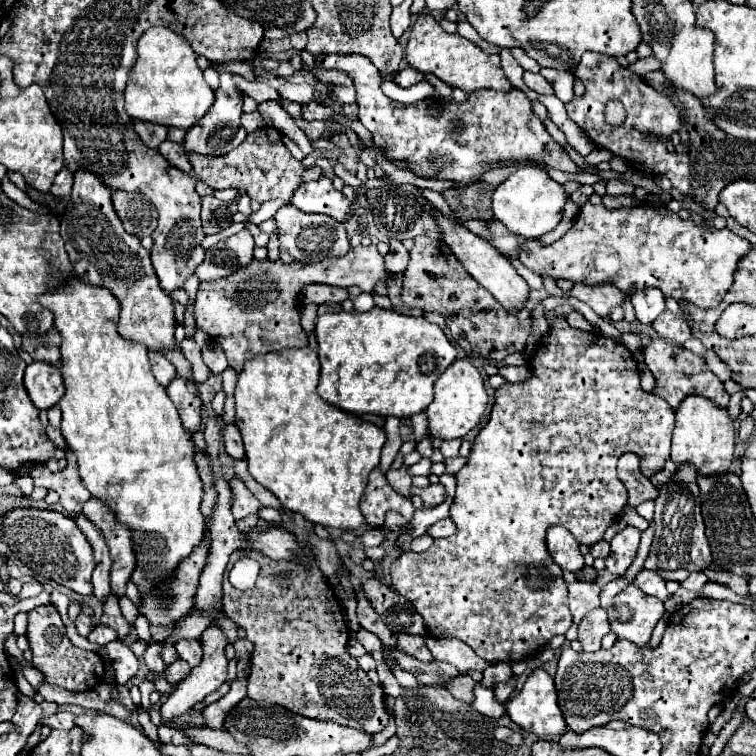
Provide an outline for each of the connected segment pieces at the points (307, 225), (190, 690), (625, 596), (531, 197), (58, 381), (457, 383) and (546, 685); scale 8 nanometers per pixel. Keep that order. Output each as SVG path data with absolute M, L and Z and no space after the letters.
M288 204L276 212L274 220L276 220L278 240L280 240L280 252L288 252L296 262L316 262L318 258L340 258L350 250L344 224L330 216L306 214L294 208L292 204Z
M214 624L210 626L210 630L204 630L206 634L202 634L202 650L204 650L204 658L202 662L190 670L190 674L178 684L176 692L172 692L168 696L168 700L160 706L160 716L162 716L162 724L170 724L174 720L178 720L180 716L188 714L192 710L192 706L200 700L204 700L208 694L212 694L214 690L218 690L224 680L226 680L226 668L228 668L228 660L224 656L224 646L226 646L226 636L220 632L220 628Z
M626 586L608 608L608 622L618 638L630 640L636 646L648 646L656 622L664 614L664 604L658 598L642 594L636 586Z
M520 168L508 180L504 180L492 194L492 212L510 232L522 238L540 238L546 232L554 230L562 218L566 202L564 188L554 182L544 170L538 168Z
M32 362L26 368L24 386L38 410L50 410L66 394L60 372L46 362Z
M466 358L456 360L434 382L434 402L426 408L428 434L434 438L442 438L442 440L464 438L472 428L476 428L482 422L486 406L488 406L488 392L484 388L482 374L470 360L466 360Z
M538 668L528 676L520 694L506 704L508 716L526 732L532 732L540 738L560 736L566 732L566 722L556 696L552 676Z

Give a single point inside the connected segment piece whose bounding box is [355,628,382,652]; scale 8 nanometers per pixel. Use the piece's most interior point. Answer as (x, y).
(367, 639)

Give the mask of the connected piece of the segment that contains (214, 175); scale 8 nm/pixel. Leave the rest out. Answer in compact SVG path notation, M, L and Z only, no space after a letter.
M258 128L242 142L242 146L234 148L224 156L204 156L204 154L188 154L188 160L194 168L194 174L204 180L214 190L236 188L240 194L250 196L252 200L266 202L272 198L280 198L290 202L294 190L302 184L304 166L296 160L290 150L282 142L282 134L276 128Z

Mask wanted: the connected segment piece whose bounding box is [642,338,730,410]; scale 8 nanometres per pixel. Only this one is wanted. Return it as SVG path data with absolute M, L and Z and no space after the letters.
M654 338L642 352L644 352L646 366L650 368L650 372L656 378L656 390L654 390L654 394L666 398L668 404L674 410L678 408L680 400L684 396L688 396L688 394L702 394L702 396L708 396L708 398L716 400L718 406L728 406L730 394L724 390L724 384L706 368L706 364L704 364L704 360L700 356L692 354L684 346L670 344L670 342L664 342L660 338Z

